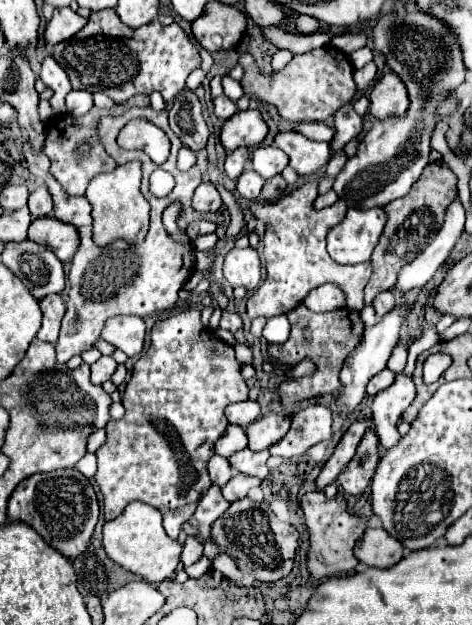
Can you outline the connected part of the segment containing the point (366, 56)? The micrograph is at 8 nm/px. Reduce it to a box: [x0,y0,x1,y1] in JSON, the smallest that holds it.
[349,46,371,70]

